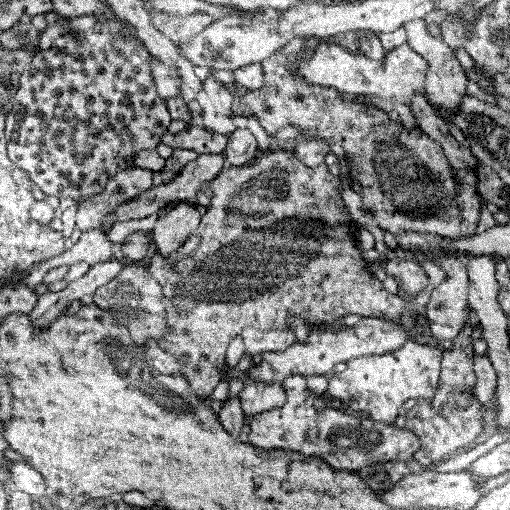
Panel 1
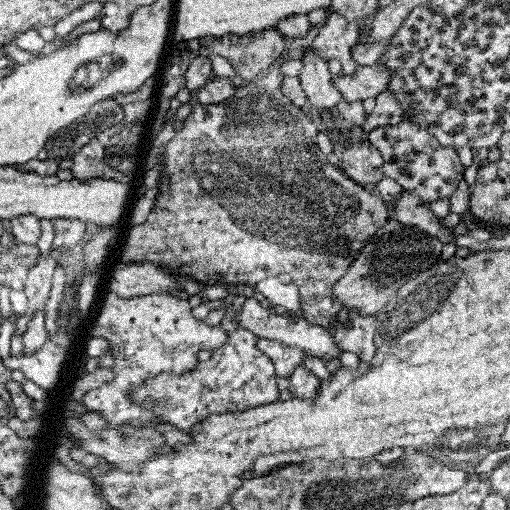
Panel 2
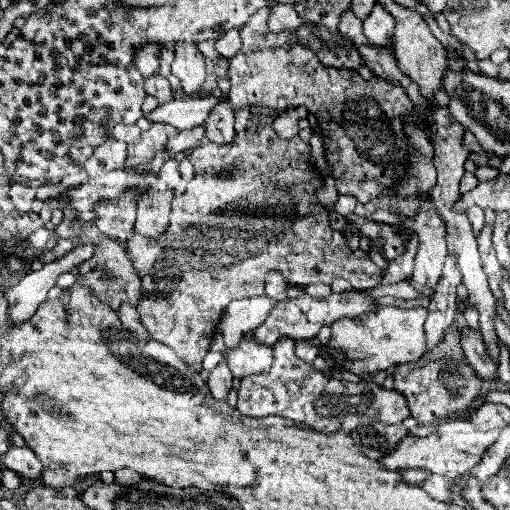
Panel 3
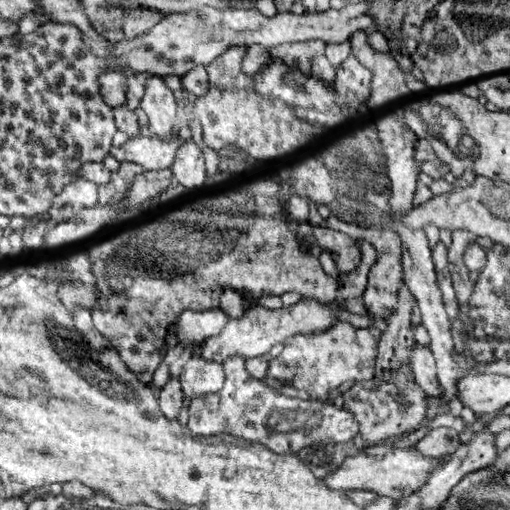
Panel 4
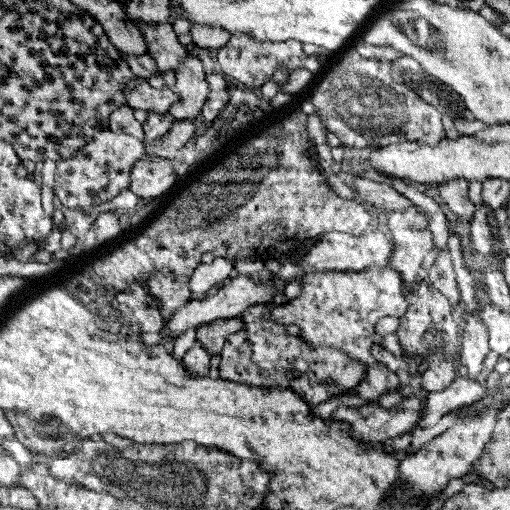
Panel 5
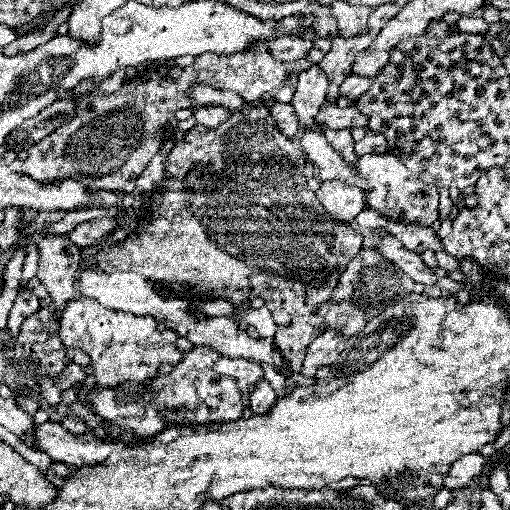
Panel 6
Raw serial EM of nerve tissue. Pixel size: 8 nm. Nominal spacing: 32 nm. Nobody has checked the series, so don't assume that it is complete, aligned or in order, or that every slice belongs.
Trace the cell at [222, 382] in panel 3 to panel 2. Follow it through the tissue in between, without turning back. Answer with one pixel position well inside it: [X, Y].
[303, 384]

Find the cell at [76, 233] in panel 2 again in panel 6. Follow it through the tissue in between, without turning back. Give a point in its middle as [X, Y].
[8, 234]

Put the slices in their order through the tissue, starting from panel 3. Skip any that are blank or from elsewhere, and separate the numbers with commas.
3, 4, 1, 6, 5, 2

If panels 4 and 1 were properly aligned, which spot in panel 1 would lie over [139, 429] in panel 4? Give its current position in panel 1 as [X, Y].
[200, 442]

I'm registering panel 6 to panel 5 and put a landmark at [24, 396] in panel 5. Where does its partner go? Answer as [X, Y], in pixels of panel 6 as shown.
[433, 448]

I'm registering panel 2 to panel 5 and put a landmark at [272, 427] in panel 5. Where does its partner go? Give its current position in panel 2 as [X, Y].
[228, 448]

